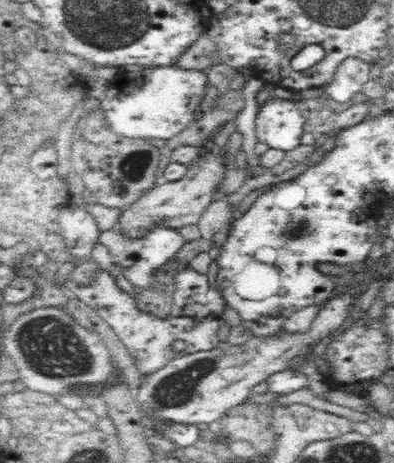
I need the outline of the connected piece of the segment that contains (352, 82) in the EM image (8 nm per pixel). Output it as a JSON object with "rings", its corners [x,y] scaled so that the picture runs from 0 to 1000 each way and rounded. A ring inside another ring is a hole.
{"rings":[[[876,127],[845,160],[845,171],[822,186],[822,192],[830,192],[825,210],[845,210],[855,222],[888,225],[888,214],[901,201],[926,194],[924,181],[939,171],[937,153],[939,138],[916,127]]]}

